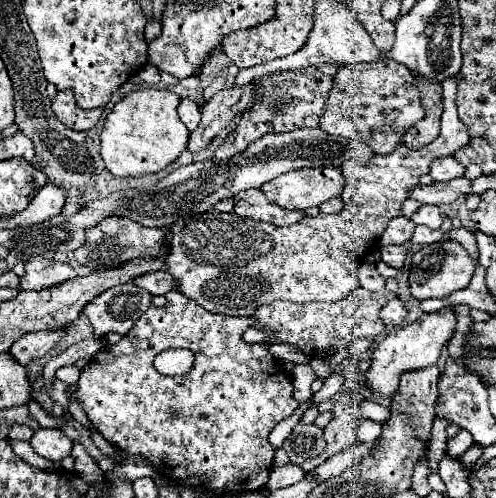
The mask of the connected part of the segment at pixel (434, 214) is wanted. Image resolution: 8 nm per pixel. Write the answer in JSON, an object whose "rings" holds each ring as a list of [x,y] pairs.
{"rings":[[[421,206],[413,216],[411,220],[415,224],[425,224],[429,228],[441,228],[441,212],[437,206]]]}

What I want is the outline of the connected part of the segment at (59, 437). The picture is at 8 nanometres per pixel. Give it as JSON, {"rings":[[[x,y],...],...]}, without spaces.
{"rings":[[[39,428],[29,440],[29,444],[39,456],[51,462],[59,462],[65,456],[69,456],[73,446],[73,442],[61,430],[55,430],[55,428]]]}

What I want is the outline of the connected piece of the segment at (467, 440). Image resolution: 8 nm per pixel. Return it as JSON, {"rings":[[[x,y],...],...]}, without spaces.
{"rings":[[[461,430],[455,438],[451,438],[451,440],[447,442],[447,454],[449,454],[451,458],[459,458],[471,444],[473,444],[473,436],[469,436],[469,432]]]}

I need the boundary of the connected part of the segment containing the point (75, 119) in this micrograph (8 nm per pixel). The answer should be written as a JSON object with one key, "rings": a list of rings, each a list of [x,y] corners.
{"rings":[[[59,90],[57,96],[53,98],[51,108],[57,114],[57,118],[73,130],[91,130],[91,128],[95,128],[95,124],[99,122],[101,114],[103,114],[103,108],[93,108],[93,110],[77,108],[75,96],[69,90]]]}

